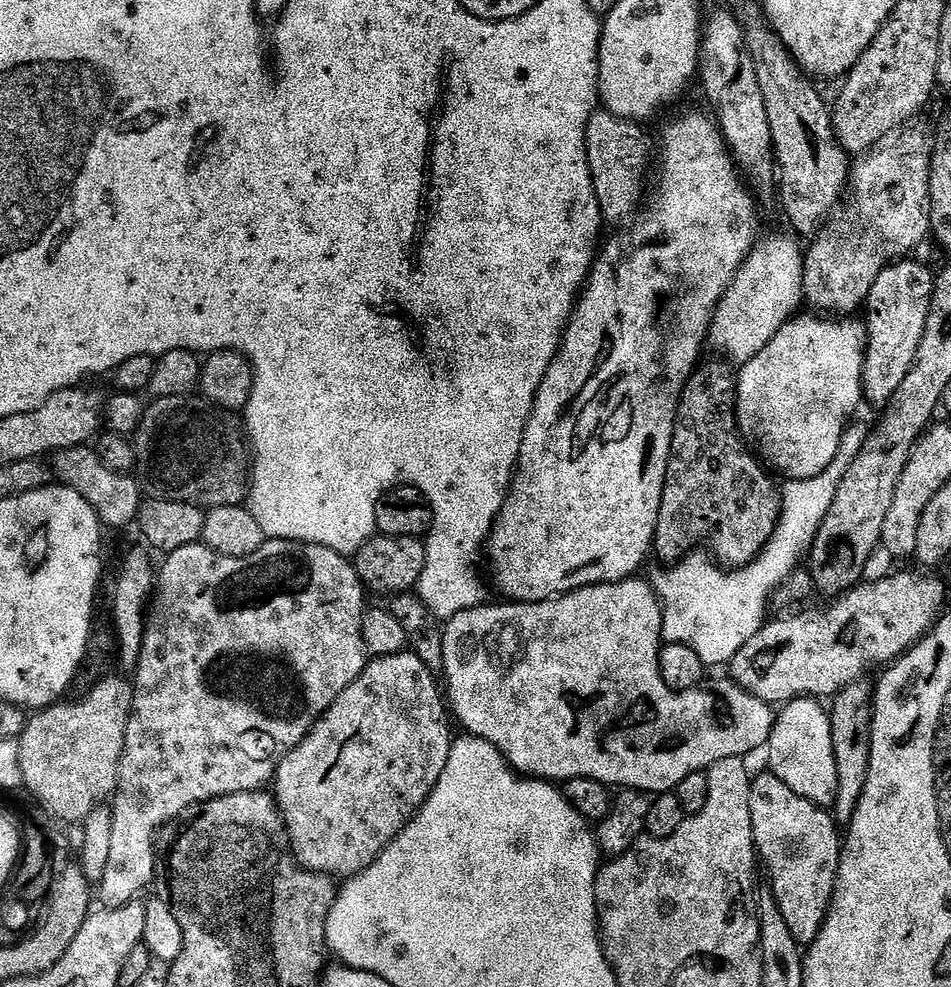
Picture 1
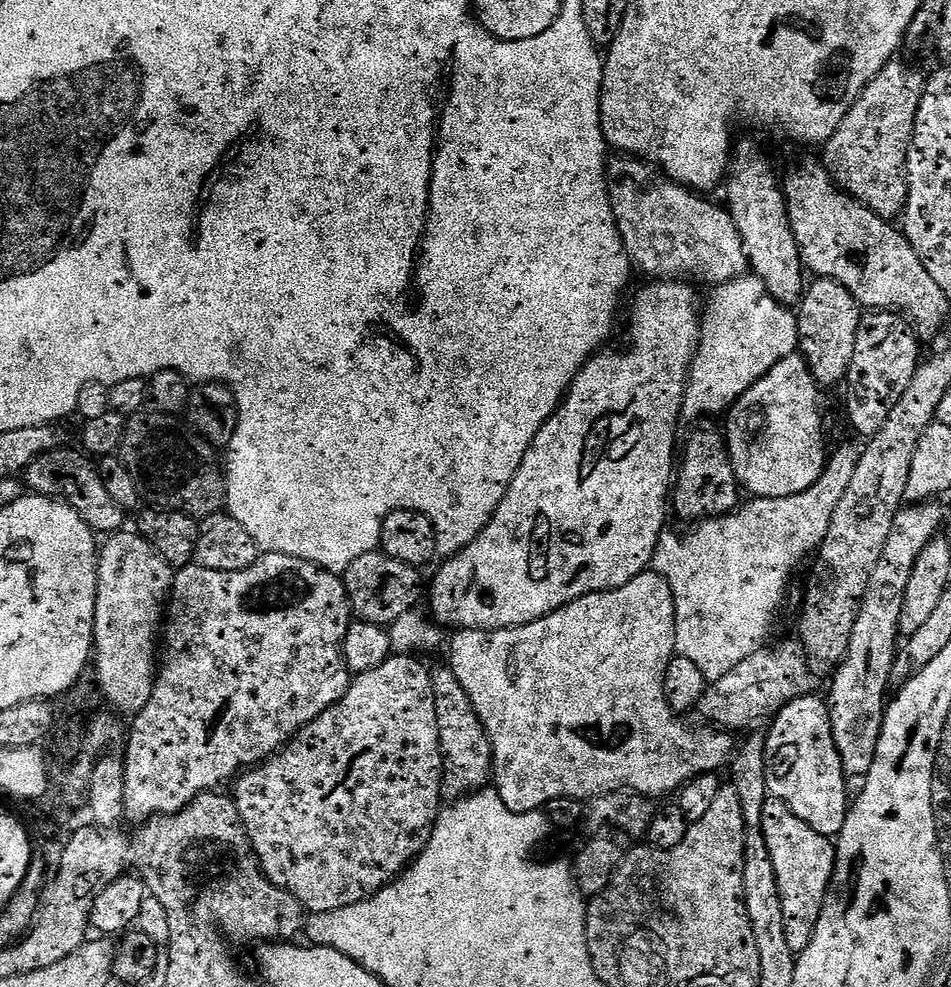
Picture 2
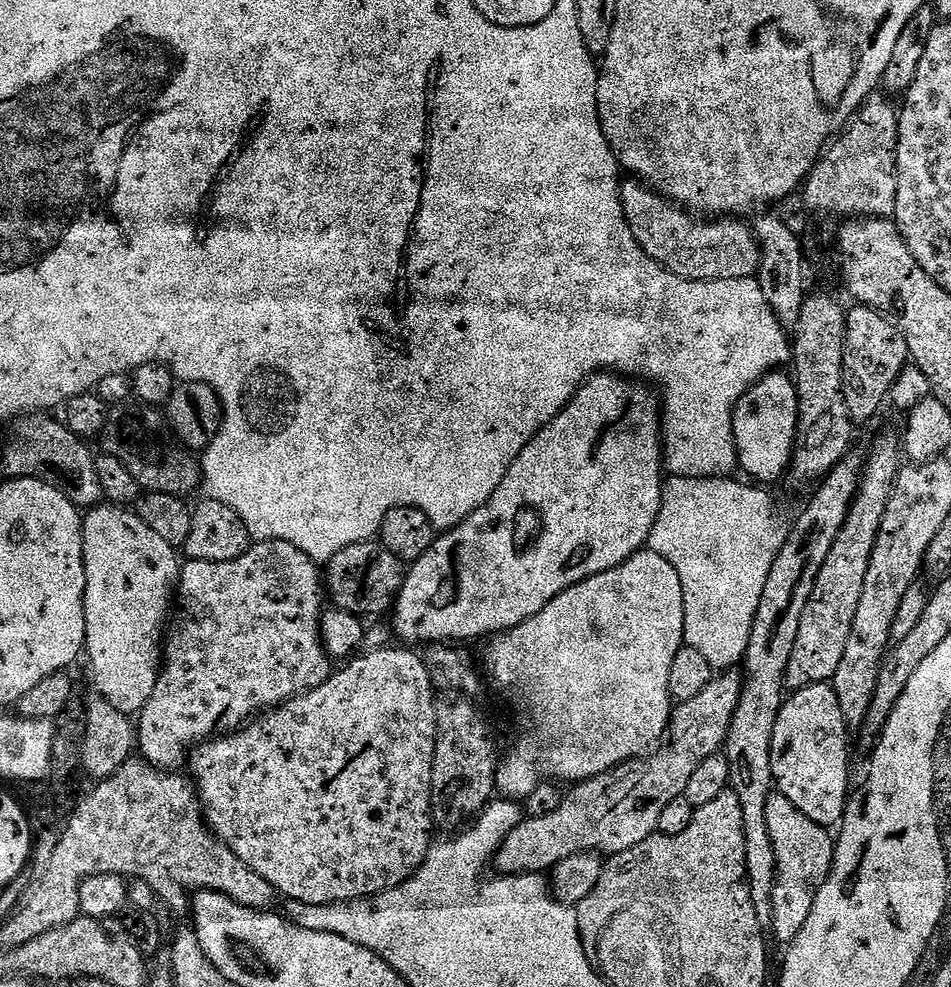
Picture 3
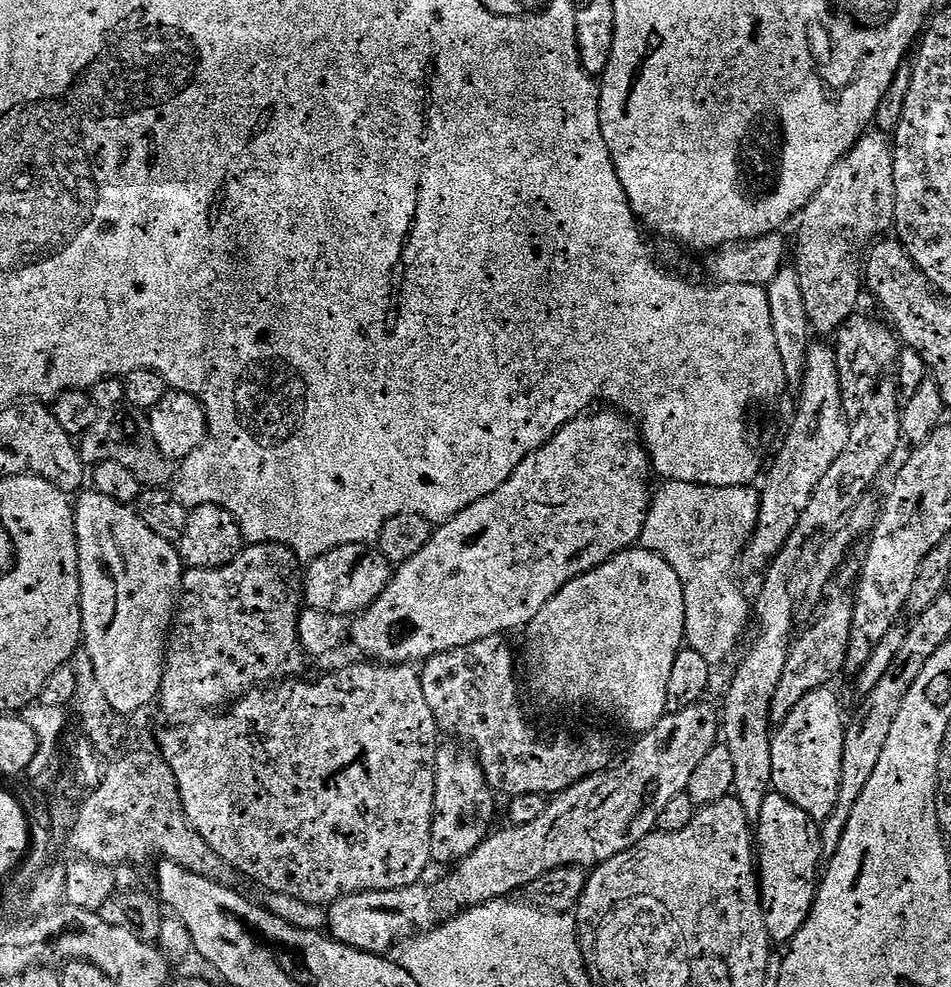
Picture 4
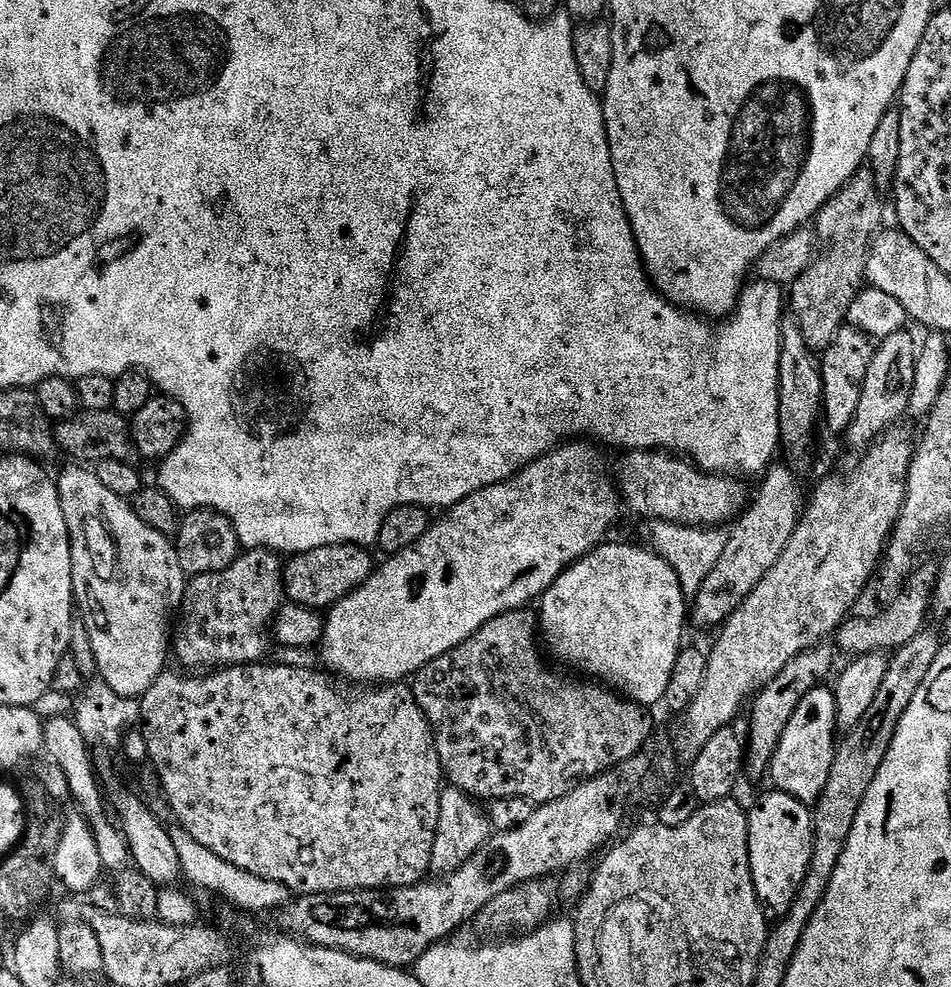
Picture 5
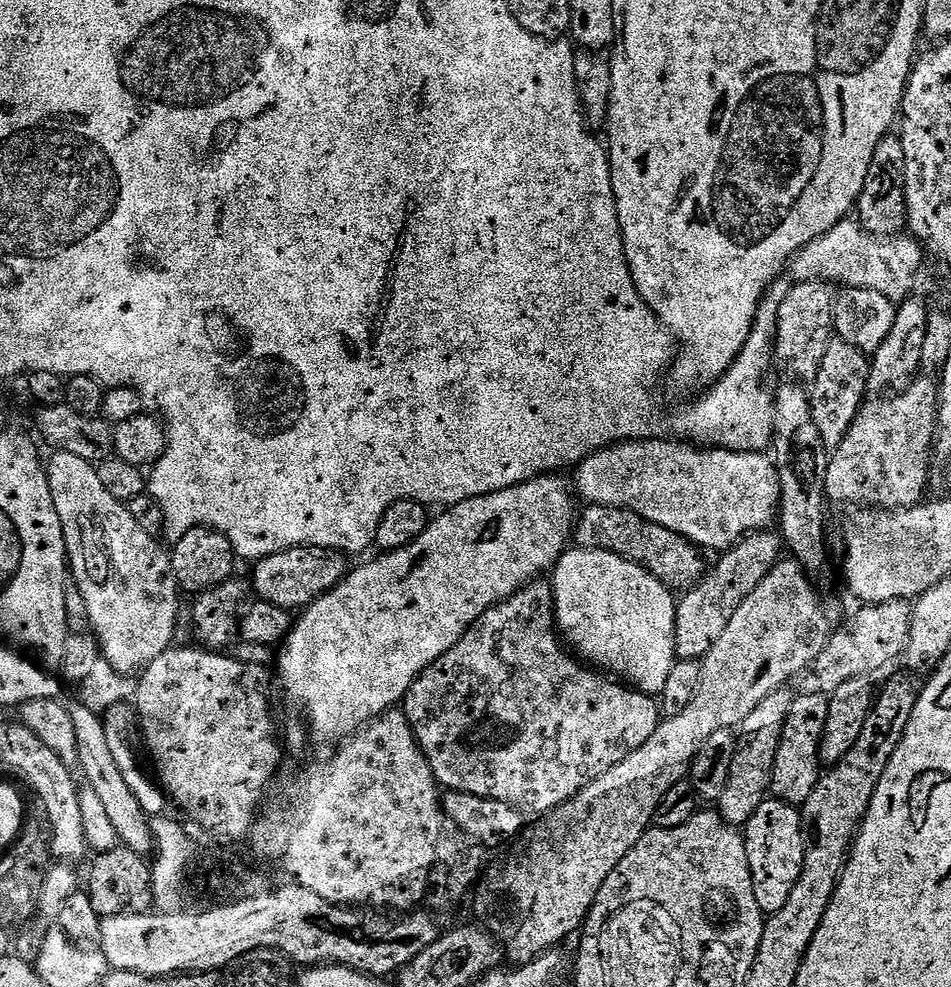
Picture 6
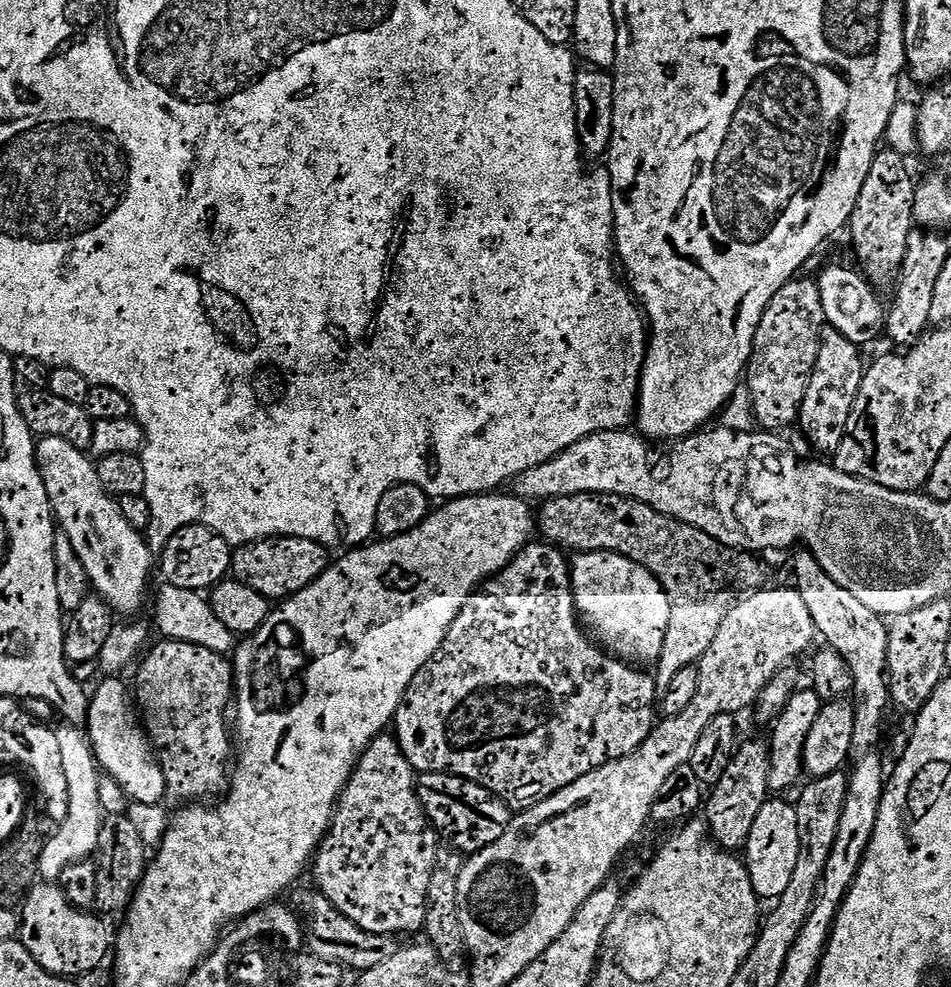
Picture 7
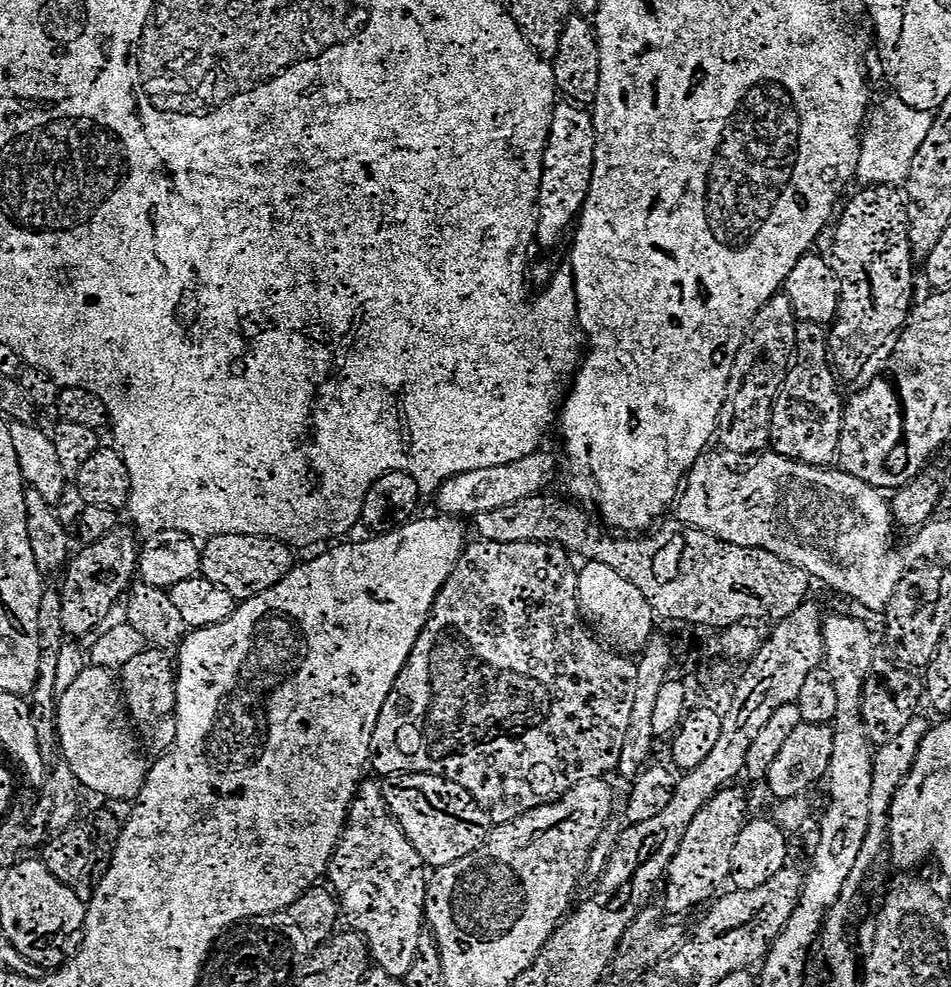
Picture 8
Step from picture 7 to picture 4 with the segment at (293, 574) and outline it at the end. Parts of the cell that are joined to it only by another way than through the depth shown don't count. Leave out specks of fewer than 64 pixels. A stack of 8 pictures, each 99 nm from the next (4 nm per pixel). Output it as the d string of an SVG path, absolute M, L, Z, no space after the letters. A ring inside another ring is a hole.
M351 544L330 550L317 560L307 561L302 572L302 600L314 610L326 610L326 614L355 617L369 608L372 601L392 579L393 565L380 553L379 547L366 544Z

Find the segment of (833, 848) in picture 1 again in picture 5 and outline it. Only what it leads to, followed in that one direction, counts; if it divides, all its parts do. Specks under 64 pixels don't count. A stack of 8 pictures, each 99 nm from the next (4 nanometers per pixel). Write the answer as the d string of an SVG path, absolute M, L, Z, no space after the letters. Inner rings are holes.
M769 790L748 812L752 881L760 909L770 922L781 920L788 913L808 873L812 857L812 813L809 805L775 790Z

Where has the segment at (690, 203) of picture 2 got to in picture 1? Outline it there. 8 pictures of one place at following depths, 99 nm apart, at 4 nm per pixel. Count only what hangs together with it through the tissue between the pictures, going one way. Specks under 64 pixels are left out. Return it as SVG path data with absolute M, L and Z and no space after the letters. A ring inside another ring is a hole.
M597 110L594 115L590 118L590 122L586 128L586 150L588 151L588 161L590 162L590 174L592 175L592 181L594 182L594 190L596 191L596 197L598 198L598 202L600 203L600 213L604 215L605 221L612 222L612 220L624 220L628 215L632 212L632 207L635 206L636 203L643 201L646 196L646 188L644 192L644 175L648 172L648 144L644 140L639 140L640 132L635 123L630 120L623 120L622 118L618 118L614 114L610 114L609 112L603 110Z

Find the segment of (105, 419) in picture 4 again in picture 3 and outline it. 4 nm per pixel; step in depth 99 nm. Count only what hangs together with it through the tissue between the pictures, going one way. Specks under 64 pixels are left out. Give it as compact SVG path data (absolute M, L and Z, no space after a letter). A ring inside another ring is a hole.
M152 406L128 407L109 411L108 425L98 437L98 444L104 447L101 448L103 455L118 458L122 466L134 474L134 482L138 482L145 493L157 492L188 498L195 488L197 491L201 487L201 461L189 449L177 443L163 411Z

